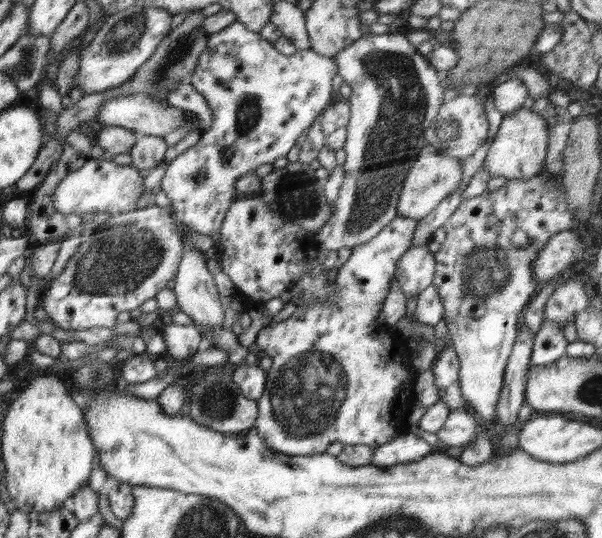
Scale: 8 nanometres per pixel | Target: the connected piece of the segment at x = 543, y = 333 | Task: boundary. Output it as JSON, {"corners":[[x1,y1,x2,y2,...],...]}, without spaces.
{"corners":[[544,321,533,341,531,365,547,365,566,355,567,342,563,330,553,321]]}

